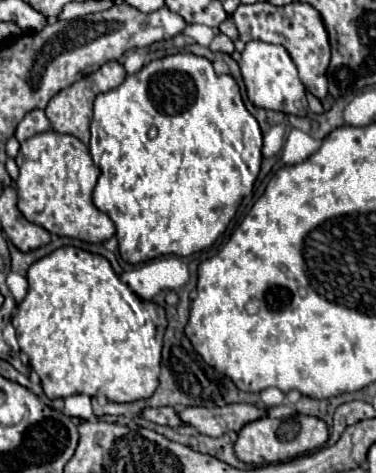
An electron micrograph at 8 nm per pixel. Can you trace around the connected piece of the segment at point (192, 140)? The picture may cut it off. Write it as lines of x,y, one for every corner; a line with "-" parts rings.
175,53
175,55
167,55
163,59
155,59
155,61
147,63
141,71
127,75
119,87
97,95
95,115
91,119
89,151
91,151
93,163
101,169
101,177
93,191
93,203
99,211
107,213
111,217
111,221
115,223
115,229
117,229
115,237
119,241
119,253
121,253
123,261
137,265
137,263
155,259
159,255
187,257
187,255
193,255
193,253
213,245
215,239
227,229
241,199
252,193
263,160
262,147
263,134
259,129
259,123
243,105
241,91
239,91
239,85
235,83
235,79
231,75
217,75
213,69
213,63
209,59
193,55
193,53

